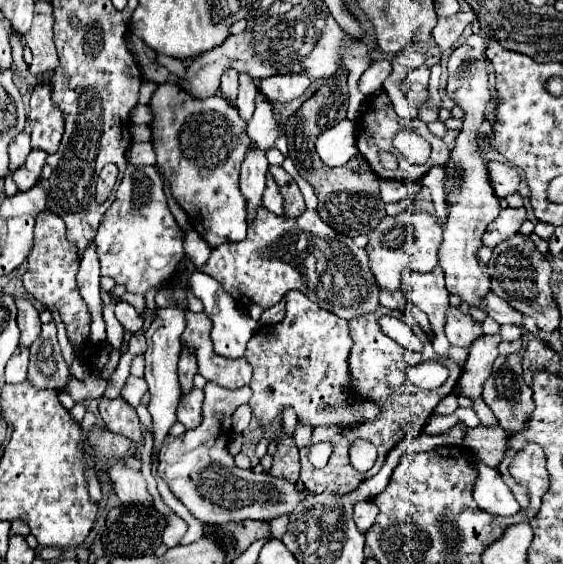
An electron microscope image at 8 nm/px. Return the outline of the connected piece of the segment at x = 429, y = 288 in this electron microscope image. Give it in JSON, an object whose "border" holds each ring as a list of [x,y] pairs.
{"border":[[[436,267],[430,273],[406,271],[402,279],[402,293],[430,317],[435,333],[432,340],[434,350],[440,357],[447,356],[450,343],[445,336],[444,327],[446,309],[450,307],[450,293],[446,291],[442,269]]]}

